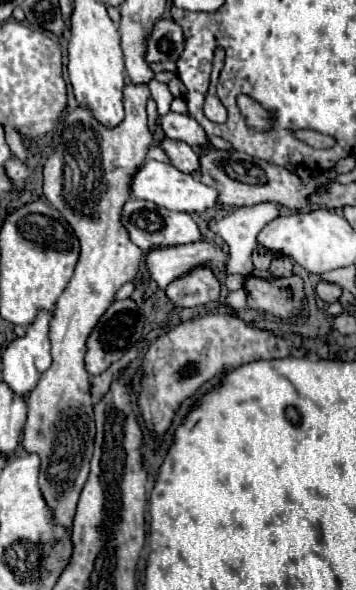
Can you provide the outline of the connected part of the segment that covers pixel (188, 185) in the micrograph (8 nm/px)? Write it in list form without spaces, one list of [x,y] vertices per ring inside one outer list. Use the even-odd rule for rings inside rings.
[[[147,160],[143,164],[143,168],[135,174],[133,196],[141,198],[141,200],[155,202],[155,204],[169,208],[169,210],[179,210],[179,212],[187,212],[187,214],[203,214],[205,210],[213,210],[217,206],[219,192],[211,186],[205,186],[195,176],[177,170],[173,164]]]

